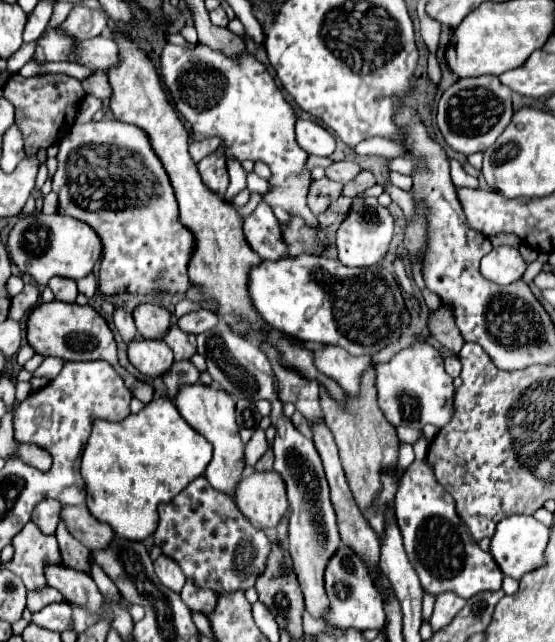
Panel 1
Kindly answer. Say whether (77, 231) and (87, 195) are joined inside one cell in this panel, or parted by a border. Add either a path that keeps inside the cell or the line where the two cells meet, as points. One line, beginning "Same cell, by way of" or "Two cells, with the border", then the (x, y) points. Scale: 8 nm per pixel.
Two cells, with the border (58, 213), (72, 216), (77, 218), (77, 220), (81, 220), (81, 222), (85, 222), (85, 224), (89, 224), (99, 235), (103, 243)

